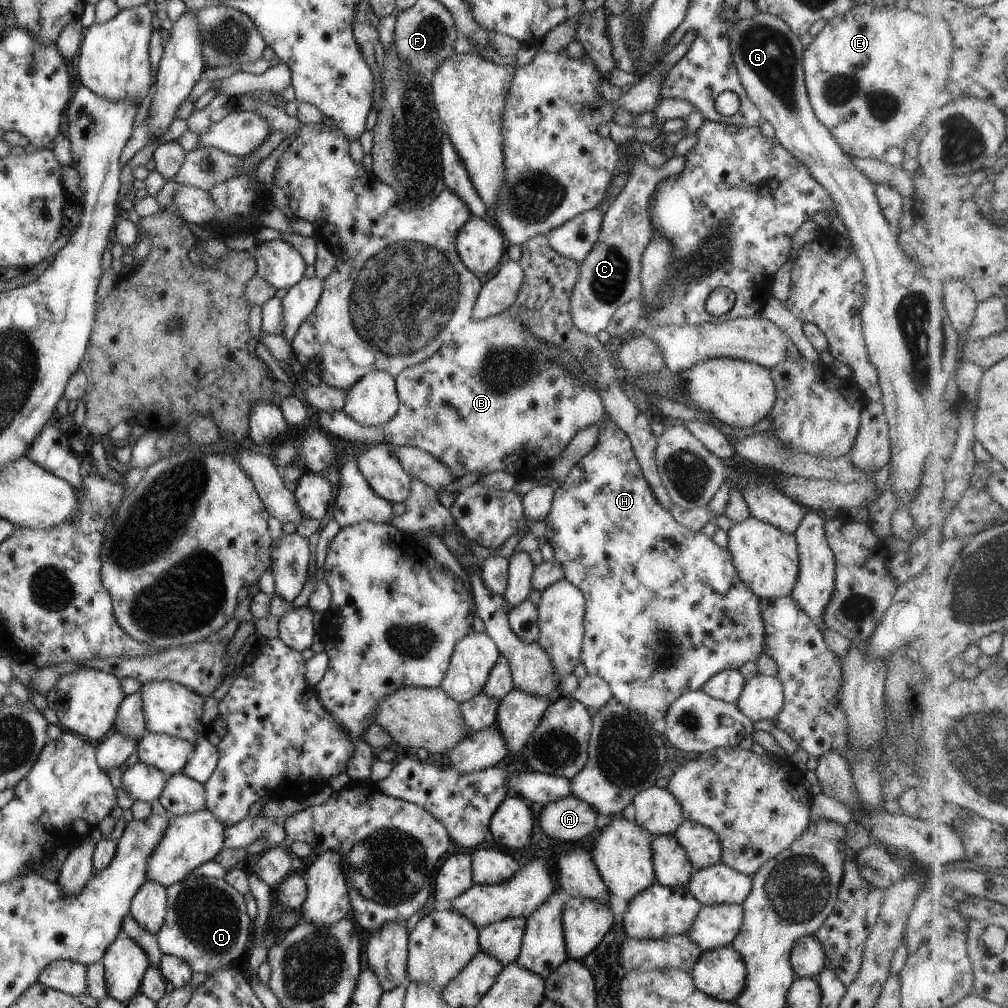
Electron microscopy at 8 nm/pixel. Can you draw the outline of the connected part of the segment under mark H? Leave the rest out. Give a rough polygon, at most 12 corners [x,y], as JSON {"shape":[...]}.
{"shape":[[612,420],[544,537],[581,663],[653,725],[763,652],[729,549]]}

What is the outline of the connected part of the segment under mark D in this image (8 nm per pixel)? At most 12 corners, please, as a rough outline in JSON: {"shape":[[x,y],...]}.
{"shape":[[226,879],[167,888],[156,933],[193,972],[233,966],[250,945],[244,894]]}

